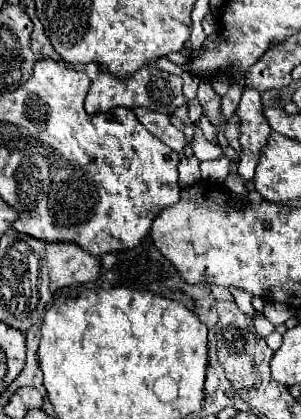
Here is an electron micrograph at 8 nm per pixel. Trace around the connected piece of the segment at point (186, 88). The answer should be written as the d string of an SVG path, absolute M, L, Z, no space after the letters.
M183 73L183 95L187 101L195 99L195 93L197 93L197 77L191 75L191 73Z

